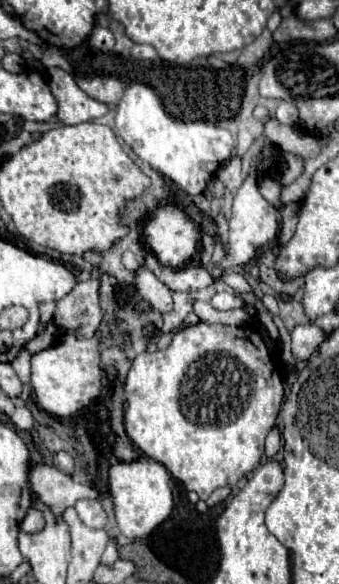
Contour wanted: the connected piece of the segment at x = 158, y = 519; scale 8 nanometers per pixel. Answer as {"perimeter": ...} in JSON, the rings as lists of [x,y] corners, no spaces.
{"perimeter":[[[138,459],[130,463],[114,463],[108,469],[108,495],[114,503],[116,523],[128,539],[148,537],[174,509],[170,475],[166,467],[152,459]]]}

